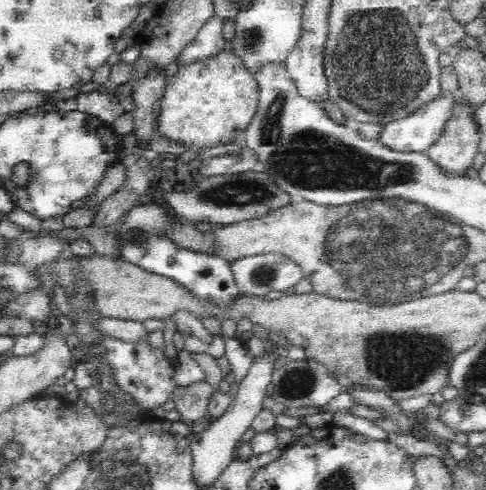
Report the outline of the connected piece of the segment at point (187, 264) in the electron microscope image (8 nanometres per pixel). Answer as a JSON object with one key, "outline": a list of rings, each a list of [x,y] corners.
{"outline":[[[148,197],[135,205],[131,211],[120,219],[121,227],[117,229],[121,240],[121,257],[132,264],[142,267],[145,271],[161,275],[177,282],[183,289],[201,303],[227,309],[243,294],[235,282],[231,264],[210,253],[180,249],[166,237],[160,237],[160,229],[171,224],[173,219],[158,203]]]}

